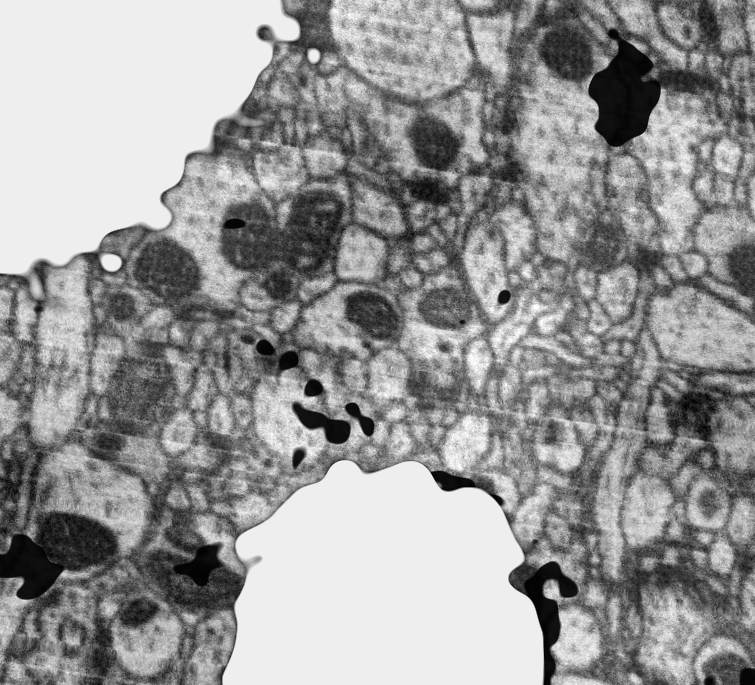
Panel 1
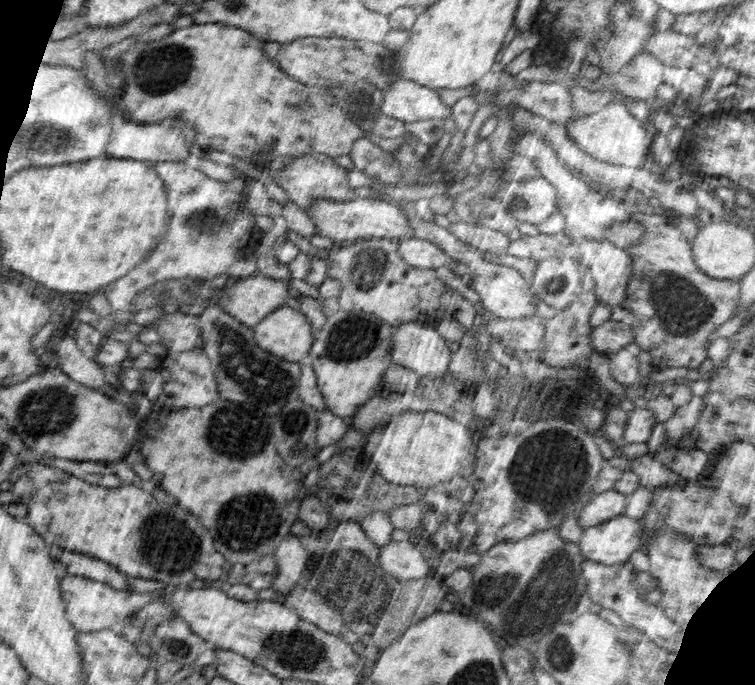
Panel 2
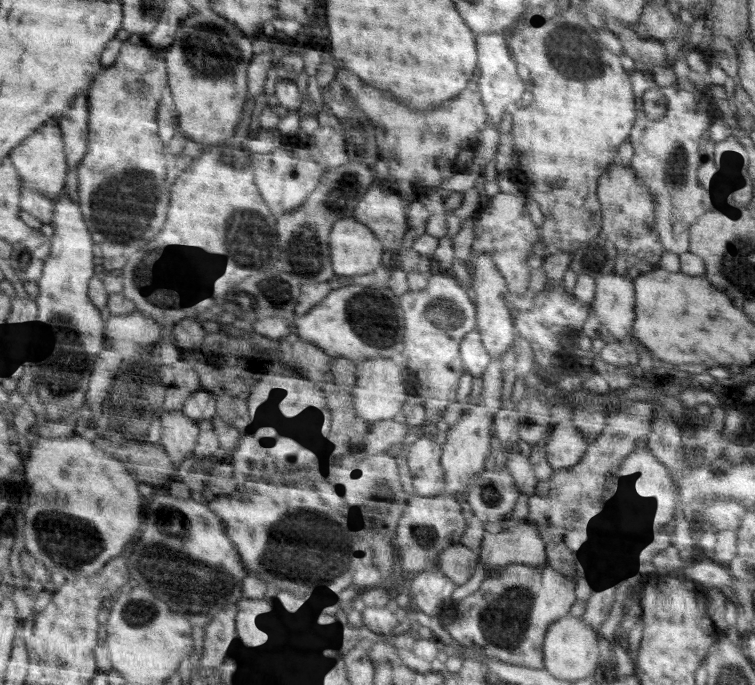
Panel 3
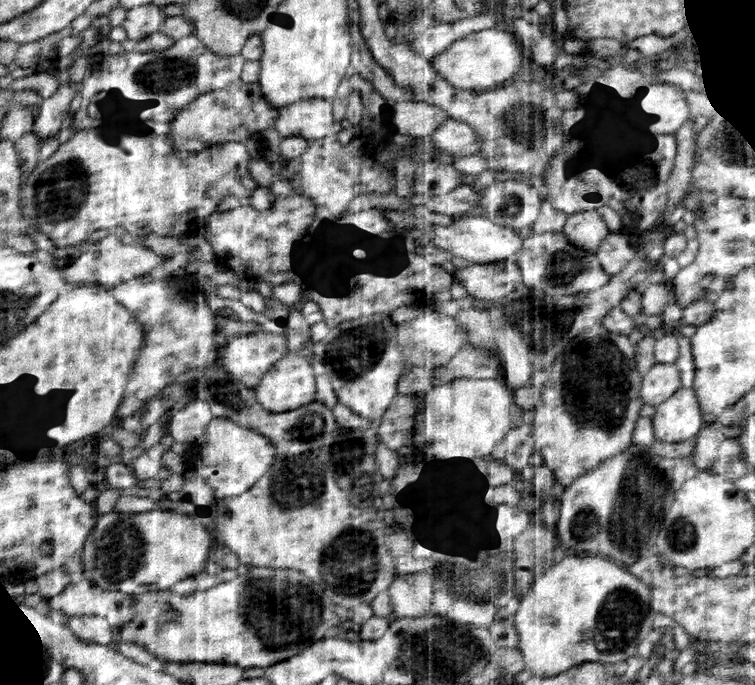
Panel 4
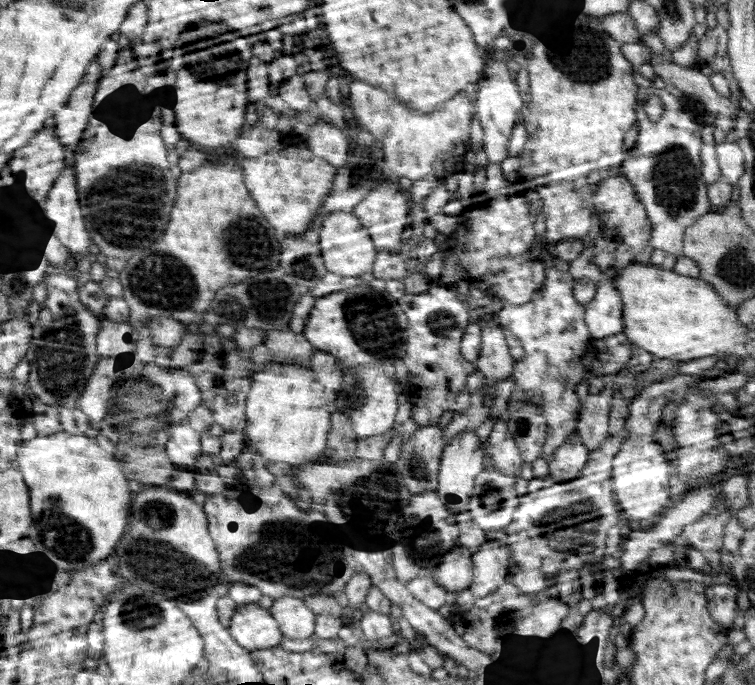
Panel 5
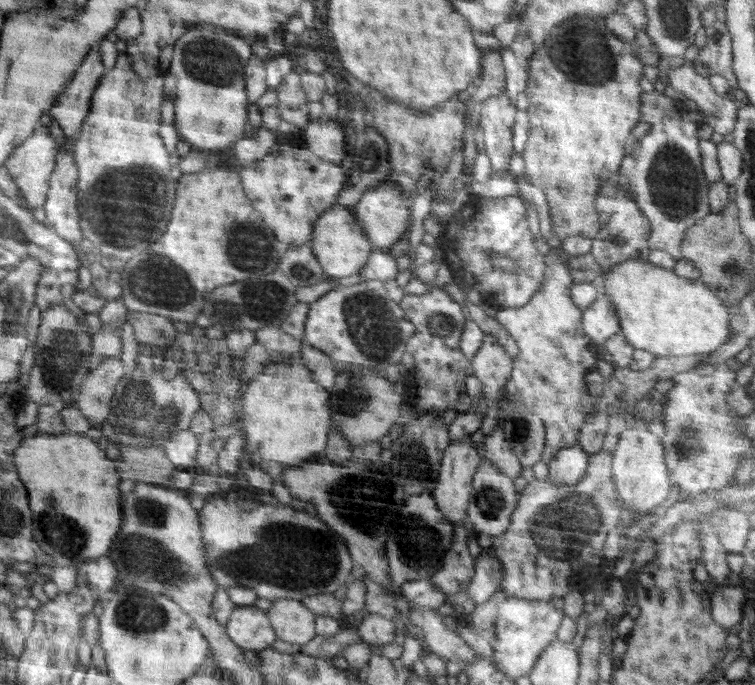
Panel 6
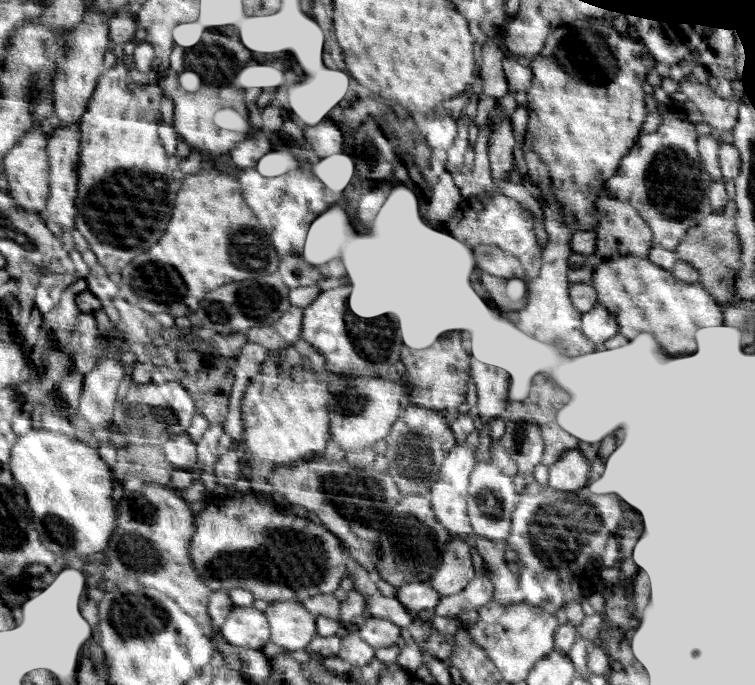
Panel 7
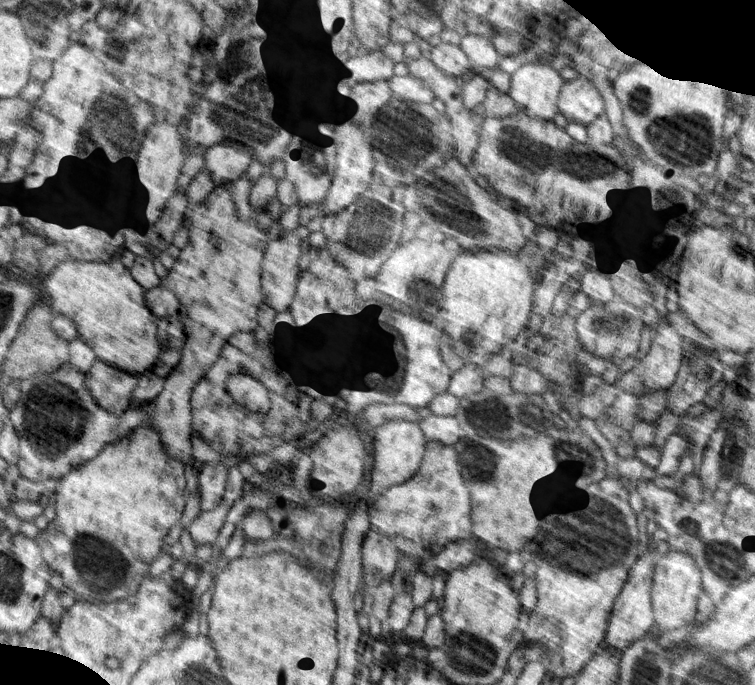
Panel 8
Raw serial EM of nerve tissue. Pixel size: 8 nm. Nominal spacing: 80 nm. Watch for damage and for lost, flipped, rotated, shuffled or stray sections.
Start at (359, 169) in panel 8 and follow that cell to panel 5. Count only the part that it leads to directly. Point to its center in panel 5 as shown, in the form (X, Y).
(461, 462)

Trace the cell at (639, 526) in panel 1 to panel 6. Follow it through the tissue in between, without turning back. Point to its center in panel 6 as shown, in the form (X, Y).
(643, 484)

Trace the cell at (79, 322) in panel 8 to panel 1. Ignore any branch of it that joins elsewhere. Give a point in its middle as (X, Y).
(690, 325)

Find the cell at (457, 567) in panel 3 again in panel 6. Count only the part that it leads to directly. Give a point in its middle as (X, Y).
(455, 578)

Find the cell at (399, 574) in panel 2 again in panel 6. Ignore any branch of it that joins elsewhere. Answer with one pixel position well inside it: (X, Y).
(182, 448)

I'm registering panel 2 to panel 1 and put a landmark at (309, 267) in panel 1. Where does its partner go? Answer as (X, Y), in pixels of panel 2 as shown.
(284, 384)

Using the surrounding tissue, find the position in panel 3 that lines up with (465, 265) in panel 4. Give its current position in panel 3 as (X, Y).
(440, 441)

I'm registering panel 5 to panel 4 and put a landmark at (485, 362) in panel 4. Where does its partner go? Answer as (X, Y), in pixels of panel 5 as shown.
(341, 446)

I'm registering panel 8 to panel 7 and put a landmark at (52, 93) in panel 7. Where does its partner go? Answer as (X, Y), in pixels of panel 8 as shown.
(627, 668)

